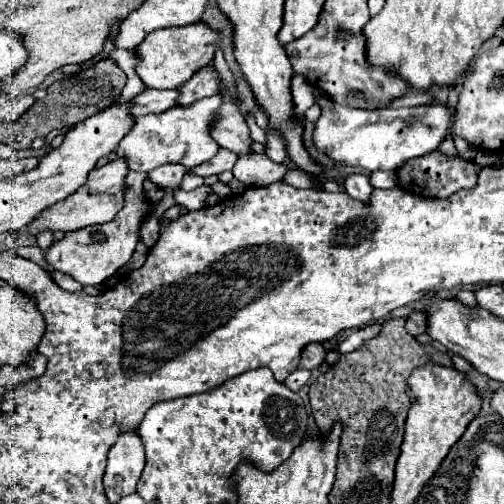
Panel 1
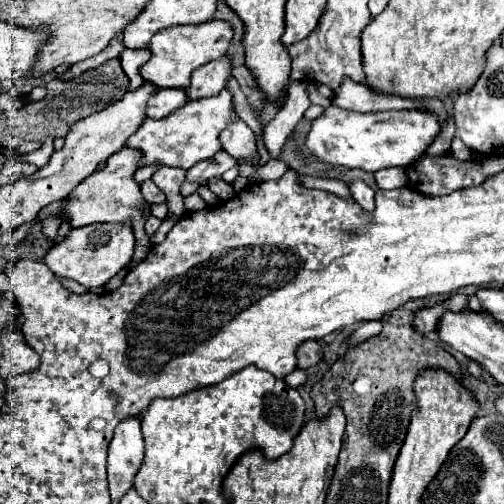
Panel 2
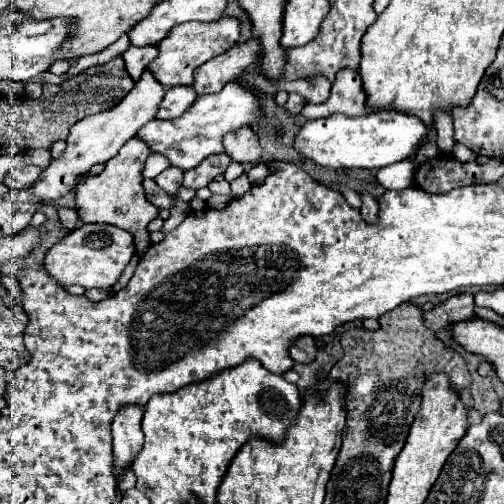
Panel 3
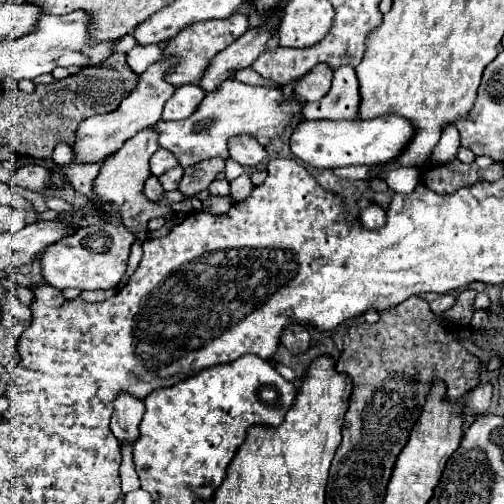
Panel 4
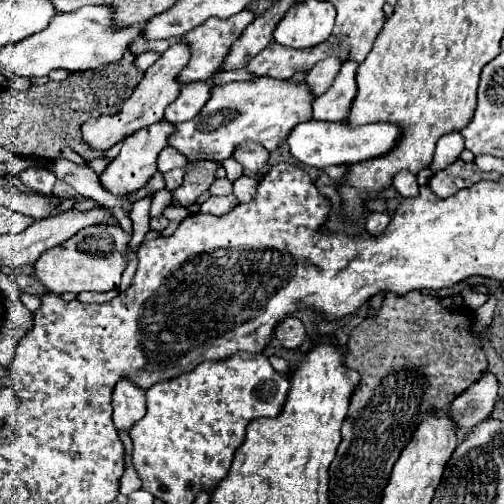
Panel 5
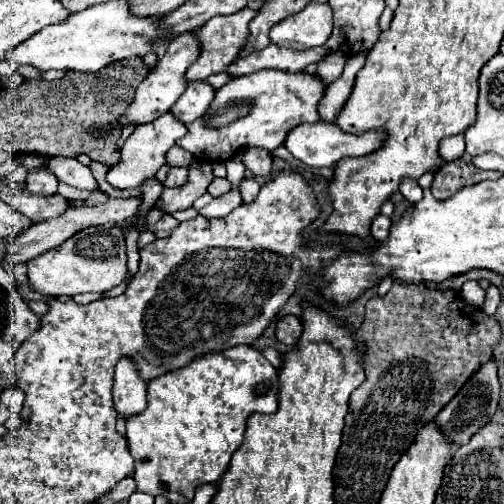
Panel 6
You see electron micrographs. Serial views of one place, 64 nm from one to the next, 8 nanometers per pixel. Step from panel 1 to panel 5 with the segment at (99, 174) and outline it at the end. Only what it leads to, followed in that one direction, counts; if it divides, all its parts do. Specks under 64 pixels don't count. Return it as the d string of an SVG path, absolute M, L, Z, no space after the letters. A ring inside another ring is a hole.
M160 120L148 128L138 130L136 134L130 134L124 140L124 146L120 150L120 154L106 166L104 174L100 176L102 186L112 192L112 194L126 194L126 192L134 192L142 186L148 184L148 180L154 176L156 166L158 166L158 154L168 146L170 136L176 132L174 124L168 120ZM168 206L163 215L171 221L177 221L180 223L183 219L191 215L191 213L184 207Z

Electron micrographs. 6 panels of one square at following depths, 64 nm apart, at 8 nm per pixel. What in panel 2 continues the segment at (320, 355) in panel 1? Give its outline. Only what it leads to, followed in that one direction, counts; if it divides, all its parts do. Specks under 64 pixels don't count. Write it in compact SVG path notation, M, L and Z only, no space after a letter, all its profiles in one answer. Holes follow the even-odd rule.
M306 340L306 342L302 342L298 346L296 358L298 358L298 368L302 368L302 370L310 368L310 366L314 366L314 364L320 362L322 348L320 348L320 344L316 340Z

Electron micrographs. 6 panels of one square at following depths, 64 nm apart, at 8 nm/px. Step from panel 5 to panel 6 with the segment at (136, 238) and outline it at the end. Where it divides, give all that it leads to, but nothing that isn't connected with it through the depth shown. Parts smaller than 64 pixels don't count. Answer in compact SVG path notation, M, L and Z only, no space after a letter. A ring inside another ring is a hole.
M148 178L148 180L144 180L144 182L140 184L140 188L142 188L142 200L144 200L144 204L142 204L142 208L140 208L140 216L144 216L144 214L152 208L150 204L160 198L160 194L162 194L162 190L164 190L164 184L158 182L156 178Z

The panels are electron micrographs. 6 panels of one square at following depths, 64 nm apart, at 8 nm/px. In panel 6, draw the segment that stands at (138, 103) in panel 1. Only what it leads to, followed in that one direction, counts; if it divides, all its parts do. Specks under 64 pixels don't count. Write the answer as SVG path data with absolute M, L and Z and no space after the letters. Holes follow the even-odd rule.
M188 82L186 92L178 98L170 112L184 124L194 122L206 114L206 110L214 102L214 94L216 90L208 82Z

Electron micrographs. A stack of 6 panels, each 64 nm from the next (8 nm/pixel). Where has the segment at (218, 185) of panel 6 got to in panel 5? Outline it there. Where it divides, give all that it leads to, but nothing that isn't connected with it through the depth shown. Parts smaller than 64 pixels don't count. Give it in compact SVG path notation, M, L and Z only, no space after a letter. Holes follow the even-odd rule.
M214 180L212 186L208 188L208 192L212 196L226 196L226 194L232 194L232 182L230 180Z

